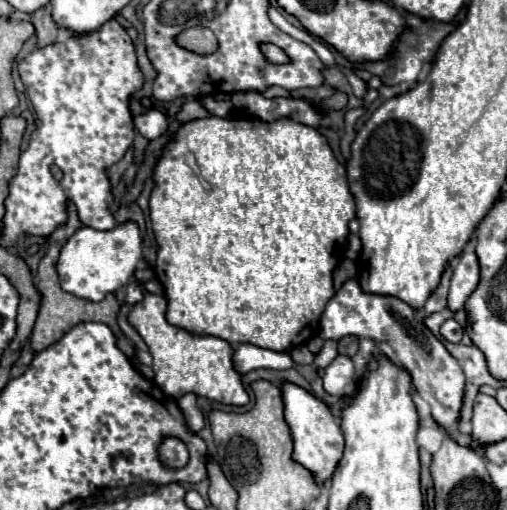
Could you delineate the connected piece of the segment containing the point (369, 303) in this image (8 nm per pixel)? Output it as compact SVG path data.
M356 279L346 281L344 287L326 305L326 311L320 319L320 337L338 341L346 335L368 337L368 339L374 339L378 343L386 343L388 347L392 347L394 353L398 355L400 365L410 373L416 391L430 405L432 417L446 429L446 433L454 441L458 441L460 445L478 449L472 437L458 431L458 411L460 411L462 393L464 393L462 367L446 351L446 347L432 335L432 331L424 327L424 323L418 319L418 315L414 313L410 305L394 297L368 295L360 289Z

